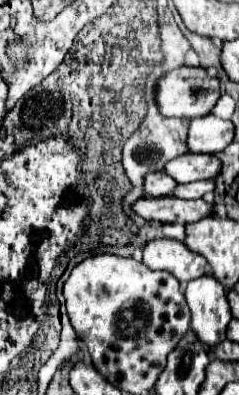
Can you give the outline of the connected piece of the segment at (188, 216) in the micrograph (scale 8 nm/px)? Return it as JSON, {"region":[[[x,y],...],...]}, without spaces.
{"region":[[[160,196],[160,198],[148,198],[136,200],[132,204],[132,212],[146,218],[146,220],[158,220],[158,222],[196,222],[206,218],[214,210],[212,204],[204,200],[182,200],[174,196]]]}

